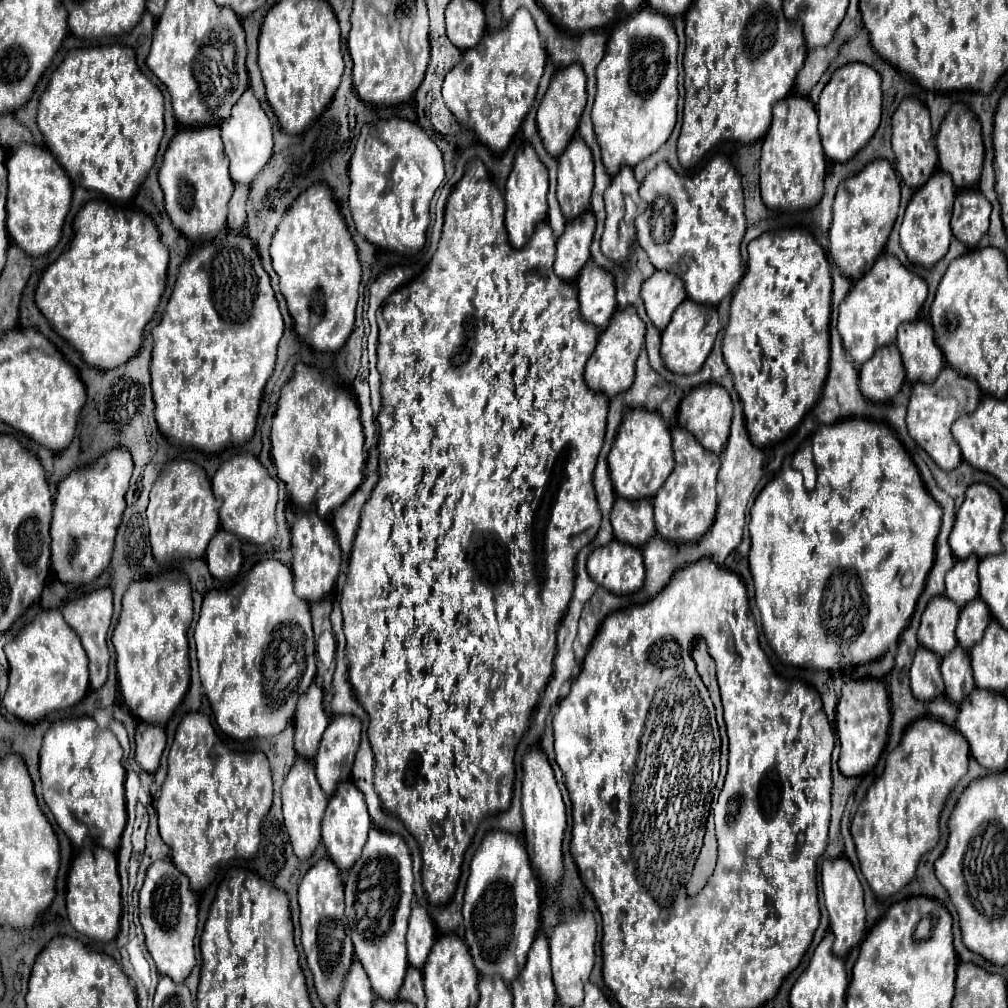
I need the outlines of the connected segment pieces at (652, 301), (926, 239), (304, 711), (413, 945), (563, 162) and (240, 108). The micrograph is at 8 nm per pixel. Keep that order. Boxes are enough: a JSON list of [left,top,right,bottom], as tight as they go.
[[642,270,686,330],[900,170,956,266],[294,682,328,760],[406,902,436,968],[558,136,594,220],[220,88,272,184]]

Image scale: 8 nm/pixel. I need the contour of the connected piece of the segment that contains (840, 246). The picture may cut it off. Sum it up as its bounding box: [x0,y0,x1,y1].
[830,160,900,280]

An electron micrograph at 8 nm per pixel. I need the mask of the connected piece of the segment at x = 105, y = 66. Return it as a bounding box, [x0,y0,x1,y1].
[38,48,164,202]

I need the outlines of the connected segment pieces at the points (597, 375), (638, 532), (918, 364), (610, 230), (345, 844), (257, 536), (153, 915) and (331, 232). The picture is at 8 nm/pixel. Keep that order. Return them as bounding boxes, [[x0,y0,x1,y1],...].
[[584,306,644,396],[610,498,656,548],[898,320,946,382],[602,166,646,264],[322,780,372,872],[212,454,278,544],[140,860,198,982],[270,182,362,352]]

